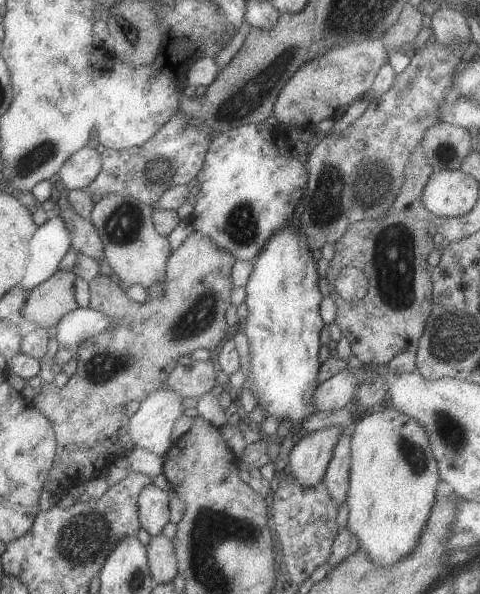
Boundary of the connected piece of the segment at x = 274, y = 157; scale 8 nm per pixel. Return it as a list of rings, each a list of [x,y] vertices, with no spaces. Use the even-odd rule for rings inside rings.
[[[247,124],[215,135],[204,157],[203,167],[197,174],[200,191],[191,221],[196,230],[209,236],[220,248],[230,251],[238,260],[255,261],[266,241],[287,224],[291,224],[293,211],[306,193],[308,171],[305,163],[291,155],[291,147],[285,151],[277,147],[272,128],[263,124]]]

